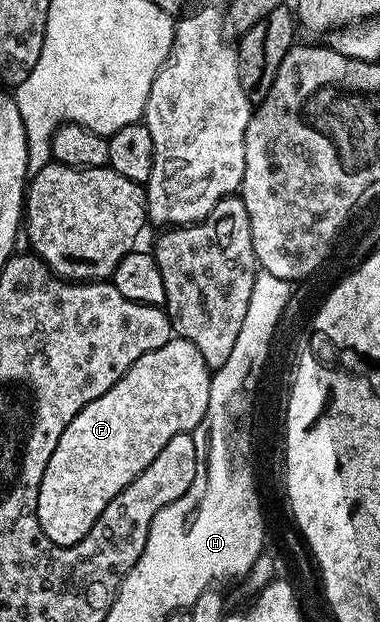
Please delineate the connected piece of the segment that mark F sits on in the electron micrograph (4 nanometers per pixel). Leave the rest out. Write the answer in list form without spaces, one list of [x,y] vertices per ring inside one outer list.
[[[174,337],[167,345],[143,353],[118,383],[113,383],[107,393],[87,404],[70,421],[67,429],[63,429],[63,437],[59,437],[59,445],[55,445],[55,453],[51,453],[47,461],[47,469],[43,469],[43,481],[39,481],[37,520],[51,542],[60,547],[73,547],[83,541],[91,525],[99,521],[99,513],[159,457],[159,449],[163,449],[171,437],[193,432],[195,425],[203,421],[203,413],[207,413],[210,374],[203,353],[199,353],[191,341]]]

